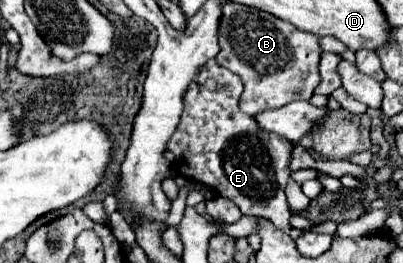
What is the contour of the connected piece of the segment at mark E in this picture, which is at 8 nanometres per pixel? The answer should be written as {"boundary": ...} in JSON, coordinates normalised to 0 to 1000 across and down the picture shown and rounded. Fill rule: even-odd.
{"boundary":[[[533,224],[514,232],[474,308],[474,331],[464,331],[449,460],[414,544],[414,574],[434,589],[444,665],[504,696],[548,749],[573,757],[603,817],[672,833],[682,863],[707,878],[722,909],[737,909],[757,878],[717,863],[717,779],[707,749],[727,544],[653,498],[628,445],[598,430],[598,354],[603,316],[593,285],[543,255]]]}

